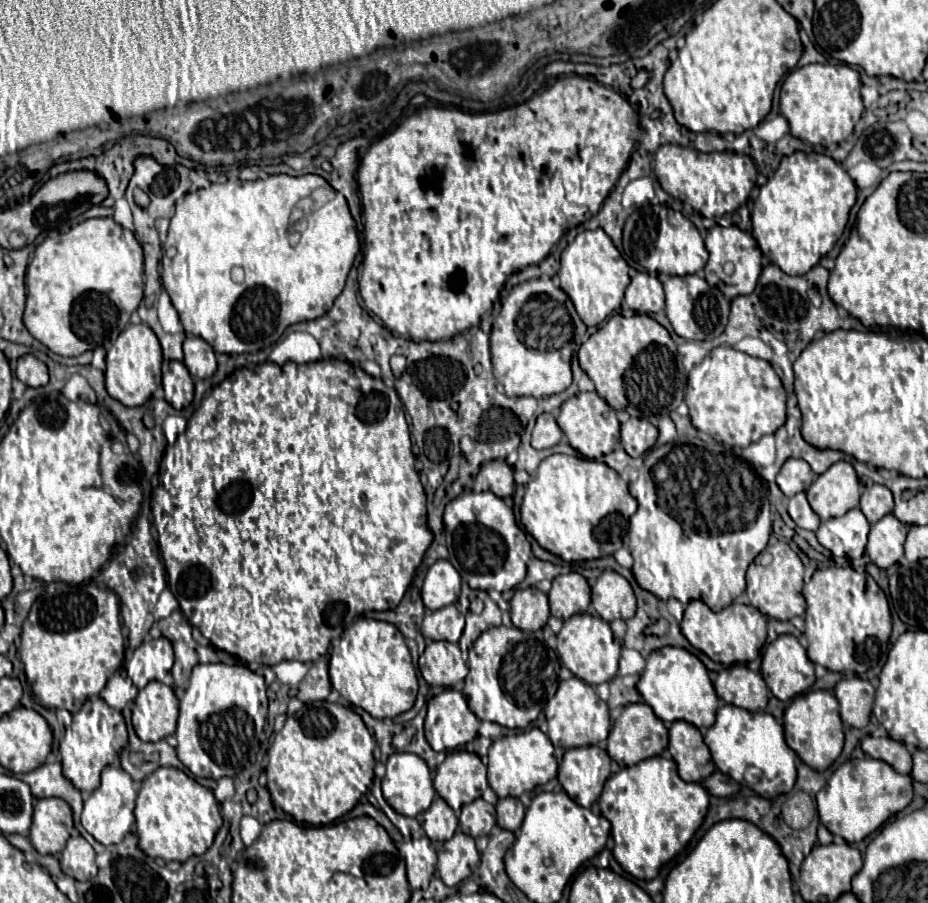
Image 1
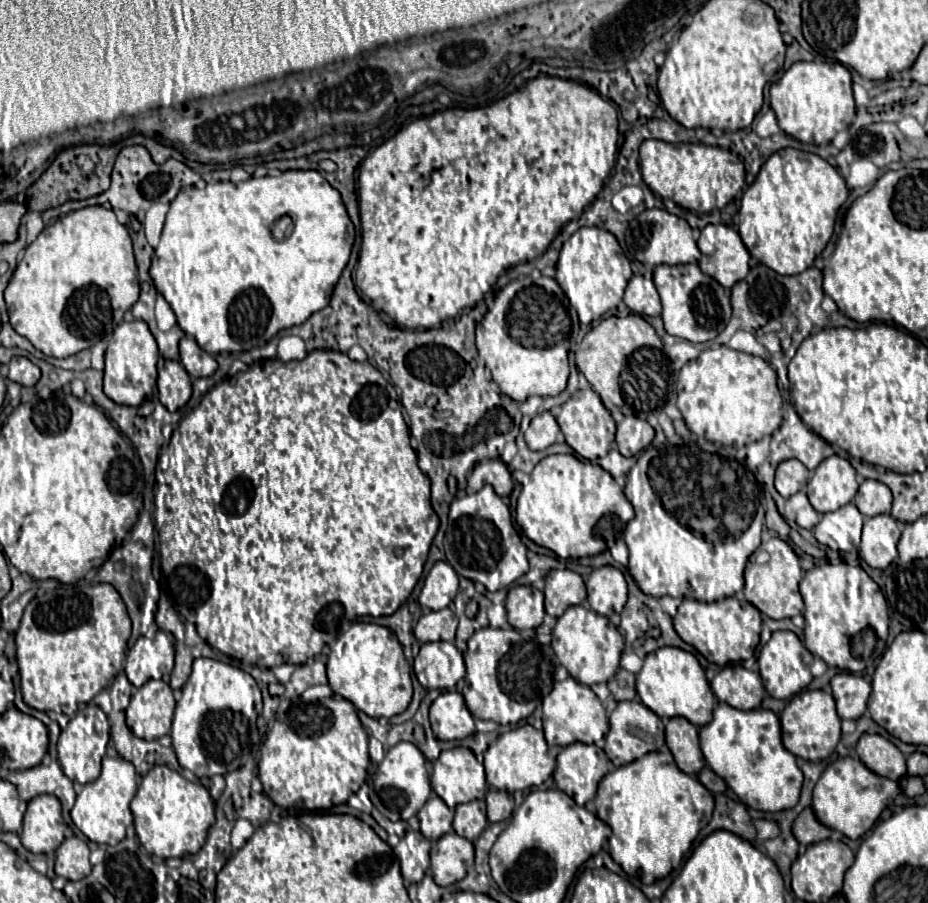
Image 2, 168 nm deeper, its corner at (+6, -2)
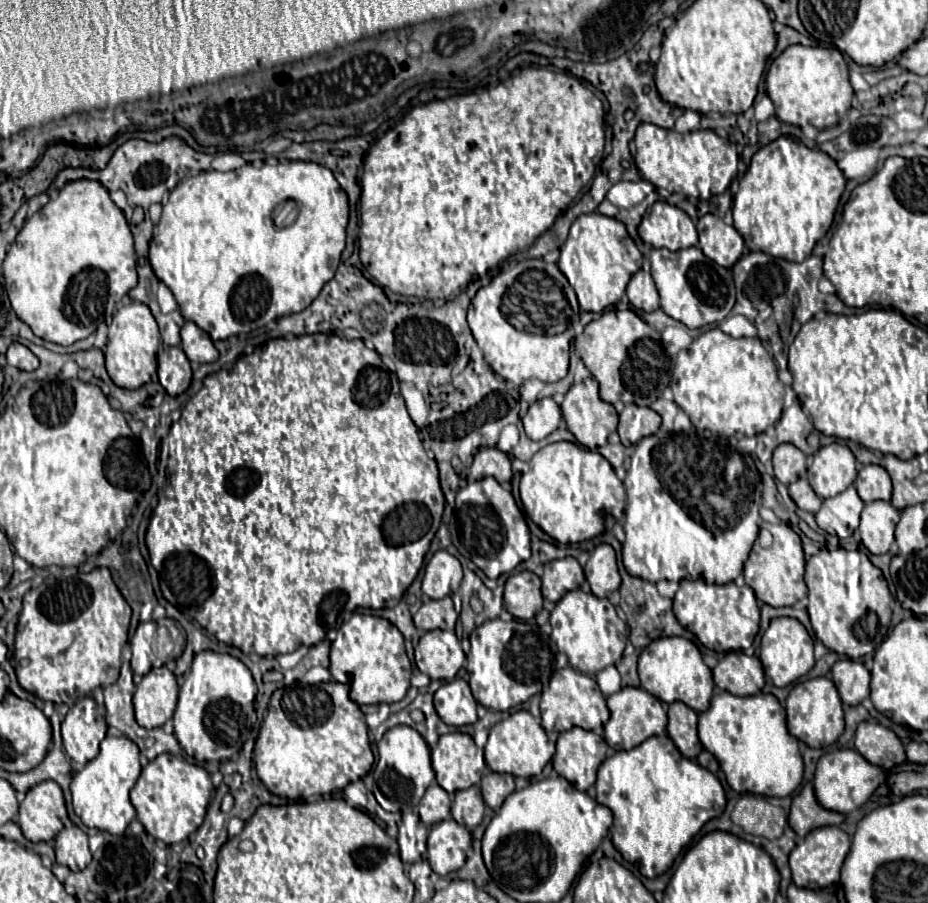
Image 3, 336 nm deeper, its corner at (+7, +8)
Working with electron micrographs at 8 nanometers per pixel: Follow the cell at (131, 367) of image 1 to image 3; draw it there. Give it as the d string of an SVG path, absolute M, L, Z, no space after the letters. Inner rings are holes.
M131 302L121 306L113 316L109 326L109 342L105 348L105 362L111 380L119 388L135 390L151 380L157 370L157 348L159 348L159 328L151 310L141 302Z

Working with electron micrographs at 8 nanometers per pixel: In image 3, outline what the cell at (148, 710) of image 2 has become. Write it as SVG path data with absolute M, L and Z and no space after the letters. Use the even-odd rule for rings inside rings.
M165 666L153 668L149 674L145 674L133 694L135 718L143 728L163 726L173 716L175 704L177 680Z

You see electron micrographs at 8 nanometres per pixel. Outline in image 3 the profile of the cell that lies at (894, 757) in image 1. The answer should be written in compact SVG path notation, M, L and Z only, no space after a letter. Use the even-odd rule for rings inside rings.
M861 722L857 726L855 748L867 762L883 770L891 770L893 766L899 766L907 760L905 748L893 730L873 722Z

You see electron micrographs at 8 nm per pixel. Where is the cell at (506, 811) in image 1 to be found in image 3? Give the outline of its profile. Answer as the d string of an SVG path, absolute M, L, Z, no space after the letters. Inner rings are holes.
M489 772L481 780L481 790L485 804L493 810L499 810L501 802L505 802L505 798L515 790L515 780L509 774Z

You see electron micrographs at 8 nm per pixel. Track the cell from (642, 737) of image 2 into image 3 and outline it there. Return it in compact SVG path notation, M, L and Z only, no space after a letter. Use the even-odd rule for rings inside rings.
M621 688L617 694L607 698L607 706L611 718L605 724L605 742L613 750L631 750L639 746L645 738L663 734L667 728L667 714L661 702L643 688Z

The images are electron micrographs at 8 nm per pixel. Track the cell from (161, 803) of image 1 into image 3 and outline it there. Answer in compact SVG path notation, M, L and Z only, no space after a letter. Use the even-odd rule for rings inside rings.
M161 754L143 768L137 784L131 790L131 804L135 806L137 820L145 826L145 832L171 846L185 842L189 834L203 824L211 796L213 784L203 768L189 764L183 758Z

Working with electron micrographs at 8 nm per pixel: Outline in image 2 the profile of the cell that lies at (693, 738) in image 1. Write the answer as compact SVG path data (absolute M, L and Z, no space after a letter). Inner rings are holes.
M670 718L666 724L666 744L682 772L694 776L706 766L698 744L698 728L686 718Z

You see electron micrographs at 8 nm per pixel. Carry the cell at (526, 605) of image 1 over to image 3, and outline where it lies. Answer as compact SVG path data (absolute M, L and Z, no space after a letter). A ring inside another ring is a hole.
M523 570L517 574L511 574L505 582L505 594L503 604L517 620L531 620L541 612L543 595L541 580L537 574Z

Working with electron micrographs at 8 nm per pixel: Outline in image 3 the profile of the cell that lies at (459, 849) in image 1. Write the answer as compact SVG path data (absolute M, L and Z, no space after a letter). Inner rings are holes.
M447 818L435 824L427 840L427 856L431 868L445 876L465 864L465 852L471 848L471 834L465 826Z

